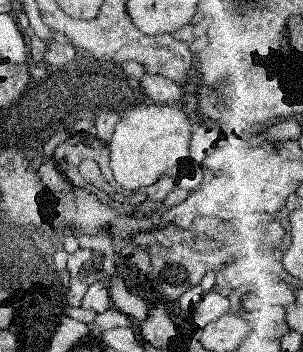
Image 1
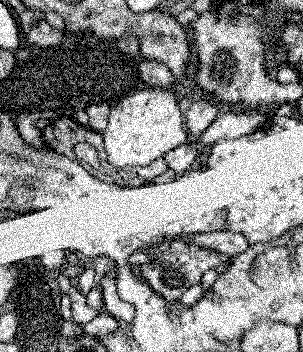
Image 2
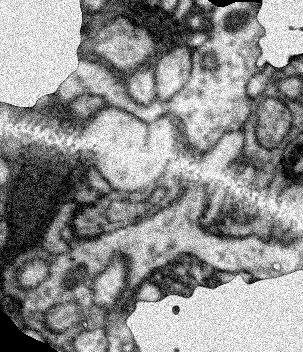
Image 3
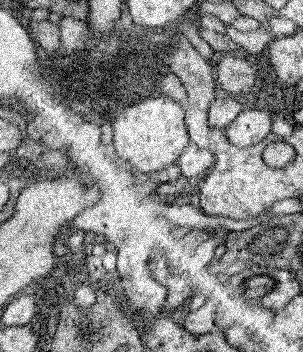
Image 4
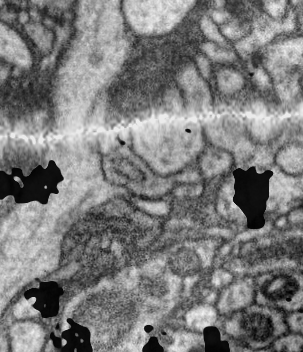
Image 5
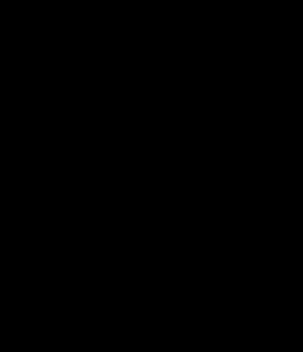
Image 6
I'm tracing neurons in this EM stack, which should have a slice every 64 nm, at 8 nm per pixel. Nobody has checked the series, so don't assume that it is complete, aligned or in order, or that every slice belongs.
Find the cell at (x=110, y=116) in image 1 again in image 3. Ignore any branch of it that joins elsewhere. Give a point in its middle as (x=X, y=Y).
(x=95, y=180)

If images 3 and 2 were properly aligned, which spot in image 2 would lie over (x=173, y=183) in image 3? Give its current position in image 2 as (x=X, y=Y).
(x=142, y=177)

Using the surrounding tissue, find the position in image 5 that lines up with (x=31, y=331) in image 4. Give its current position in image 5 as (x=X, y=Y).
(x=36, y=325)

